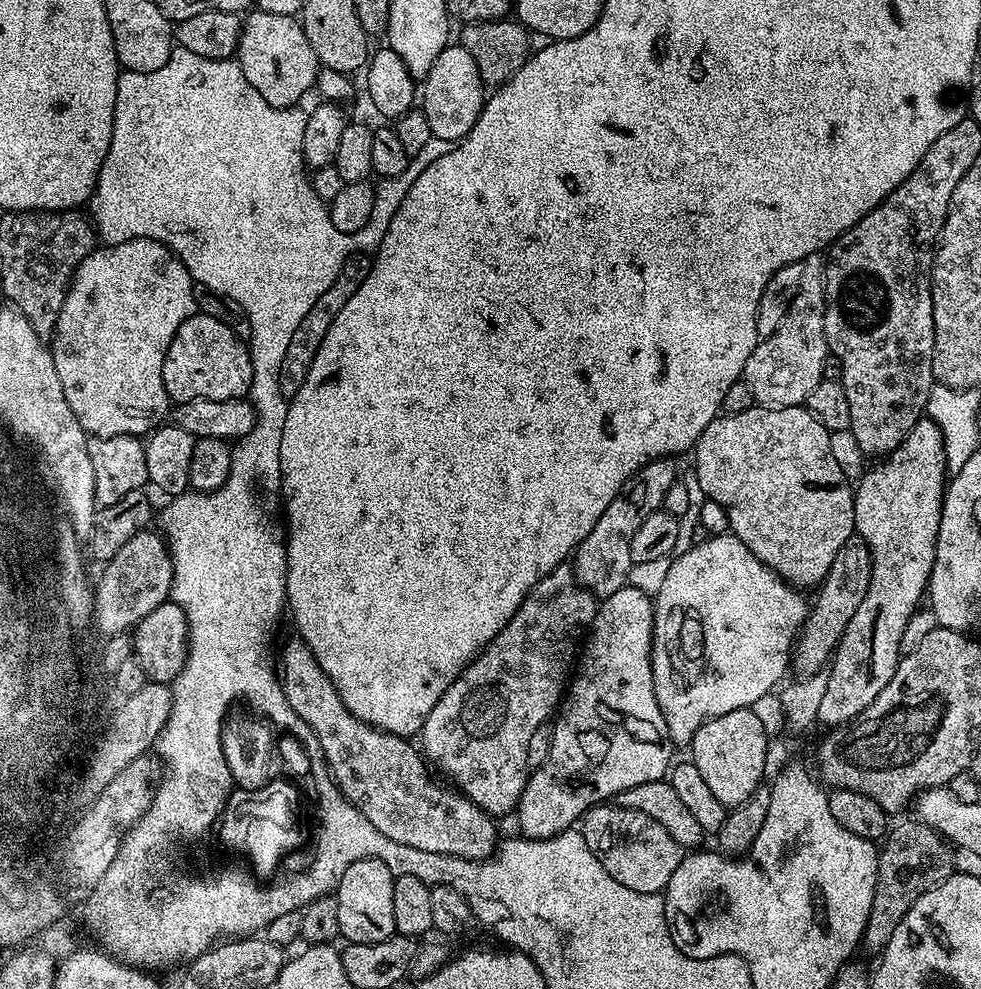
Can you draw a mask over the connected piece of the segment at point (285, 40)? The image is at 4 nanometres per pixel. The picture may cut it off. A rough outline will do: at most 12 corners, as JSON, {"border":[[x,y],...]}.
{"border":[[249,11],[235,59],[270,106],[299,105],[318,61],[296,16]]}

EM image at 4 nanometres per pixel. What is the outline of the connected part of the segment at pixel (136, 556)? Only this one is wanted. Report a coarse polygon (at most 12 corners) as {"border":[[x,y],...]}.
{"border":[[139,532],[95,581],[94,628],[135,629],[169,599],[172,554]]}

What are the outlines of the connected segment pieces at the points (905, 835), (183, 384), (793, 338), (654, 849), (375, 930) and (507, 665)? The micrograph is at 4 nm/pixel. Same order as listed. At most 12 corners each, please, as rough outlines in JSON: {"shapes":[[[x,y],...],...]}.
{"shapes":[[[915,818],[879,849],[863,951],[953,875],[953,845]],[[202,311],[162,366],[169,401],[249,395],[247,343]],[[802,261],[784,321],[743,379],[760,406],[795,408],[824,379],[824,266]],[[612,802],[582,817],[610,878],[663,893],[682,859],[654,818]],[[376,858],[354,862],[334,893],[340,936],[397,935],[396,877]],[[559,564],[456,675],[423,755],[515,813],[597,597]]]}

